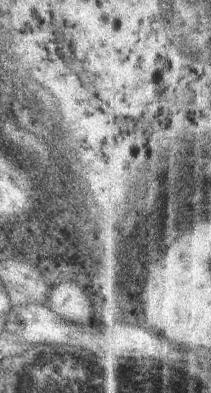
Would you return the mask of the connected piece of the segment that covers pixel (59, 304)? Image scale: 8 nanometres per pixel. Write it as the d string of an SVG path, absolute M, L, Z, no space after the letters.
M64 282L56 286L50 294L50 304L47 305L50 310L58 312L68 322L82 324L82 322L90 322L92 318L90 300L84 294L84 290L74 282Z

